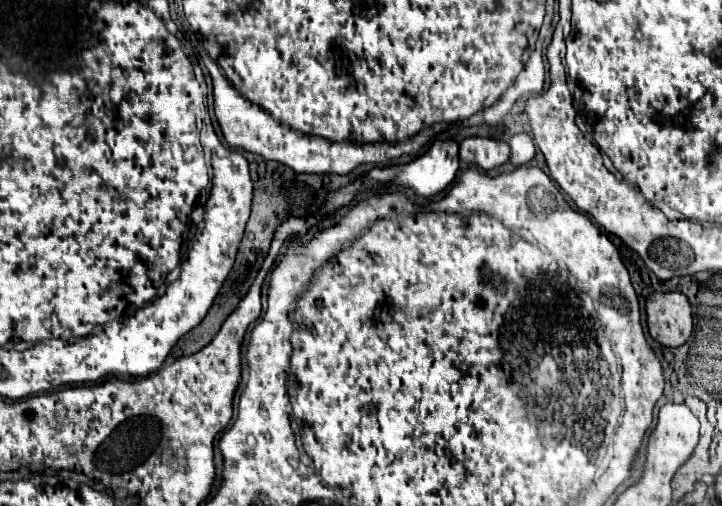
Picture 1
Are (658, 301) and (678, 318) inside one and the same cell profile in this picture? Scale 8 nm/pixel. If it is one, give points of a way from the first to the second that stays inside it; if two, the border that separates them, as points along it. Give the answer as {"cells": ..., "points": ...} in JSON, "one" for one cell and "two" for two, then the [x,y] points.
{"cells":"one","points":[[669,307]]}

